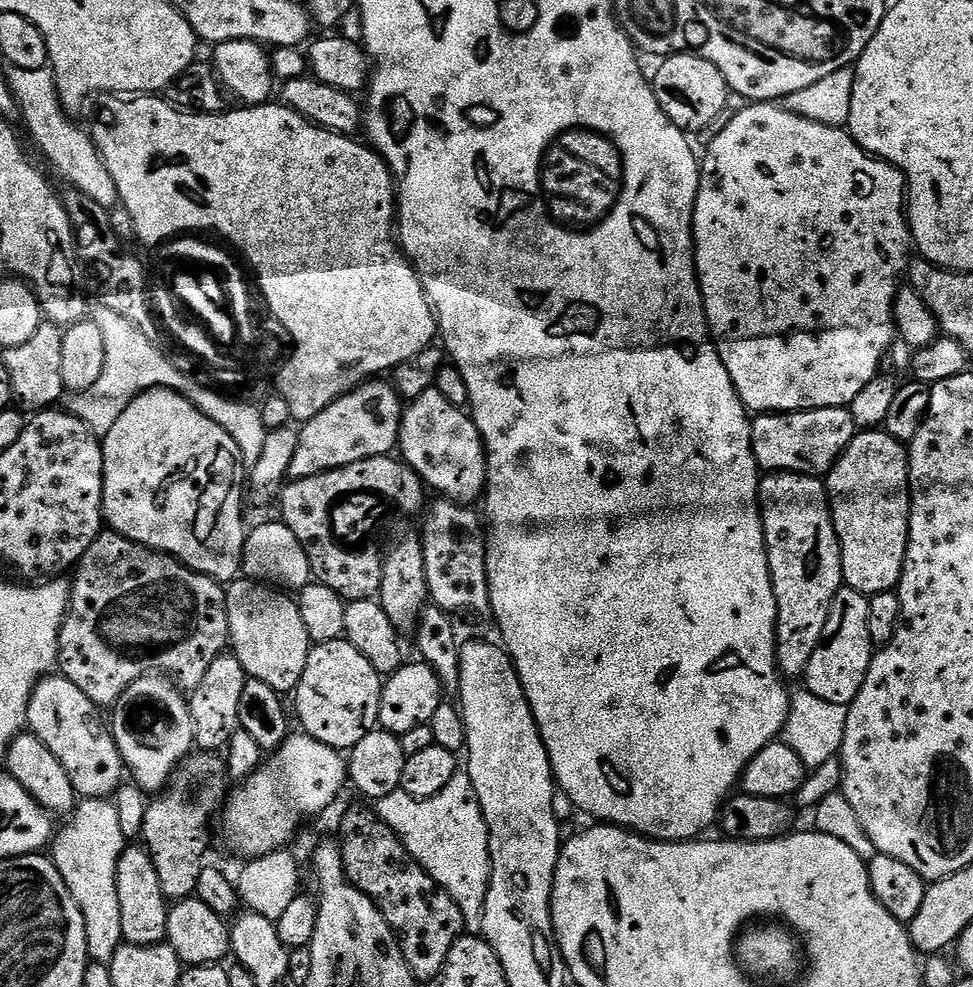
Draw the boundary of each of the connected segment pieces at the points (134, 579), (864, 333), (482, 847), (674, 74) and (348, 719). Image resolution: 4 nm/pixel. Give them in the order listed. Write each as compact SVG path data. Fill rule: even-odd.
M104 530L94 538L86 554L82 554L75 572L76 577L70 580L68 613L60 627L58 668L98 706L115 704L116 699L145 674L174 678L184 690L197 688L202 678L206 678L210 662L217 660L229 647L228 611L225 589L220 581L211 580L164 552L155 552L116 532Z
M748 102L743 105L745 108L735 113L733 121L730 122L726 130L714 142L708 145L708 156L700 165L700 185L696 195L696 205L692 215L692 242L696 254L696 276L700 279L700 293L704 299L704 313L708 319L708 326L712 330L712 335L716 339L716 349L722 358L722 366L726 366L726 374L730 374L730 382L734 382L734 390L740 396L740 401L745 408L756 414L766 412L805 412L815 408L842 408L847 406L862 386L870 382L881 371L880 356L884 356L891 346L892 340L897 339L896 319L892 313L892 303L896 297L896 290L901 283L900 275L905 275L906 269L910 264L908 248L913 247L912 229L908 227L908 213L906 211L906 181L904 173L900 172L892 164L887 164L884 160L879 160L877 156L871 156L848 131L847 127L836 128L832 124L823 124L817 120L811 120L805 116L800 116L797 112L791 112L780 102Z
M458 770L449 784L430 798L414 798L398 791L375 801L374 810L394 830L406 850L454 898L462 910L465 929L472 934L483 933L484 899L488 893L488 877L492 875L492 859L488 849L488 823L478 802L474 782L467 771Z
M676 52L673 56L663 57L659 64L656 77L653 75L650 80L652 89L658 98L658 106L666 110L670 122L682 131L699 132L730 104L730 89L726 78L722 78L722 70L697 52Z
M341 638L338 640L331 640L325 644L318 644L313 647L312 652L306 658L306 670L302 670L302 678L298 682L298 686L294 690L294 697L296 696L296 712L294 708L294 716L300 719L300 724L307 735L312 736L318 742L322 742L326 746L337 750L350 750L358 742L362 742L362 738L367 732L373 731L377 727L380 719L380 689L382 687L382 677L379 672L374 670L374 666L370 666L370 662L366 662L366 658L362 658L362 654L358 654L358 650L354 650L354 646L350 646L347 640Z

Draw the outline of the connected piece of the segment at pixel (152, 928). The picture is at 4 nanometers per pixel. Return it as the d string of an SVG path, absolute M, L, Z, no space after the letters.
M125 847L118 858L116 881L118 882L118 906L122 909L122 934L124 943L134 946L162 944L168 938L168 909L170 901L158 886L158 870L150 858L147 847Z

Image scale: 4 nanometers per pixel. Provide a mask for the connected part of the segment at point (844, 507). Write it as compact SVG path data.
M860 430L850 442L850 446L836 460L836 465L826 476L826 487L828 490L828 502L832 506L832 521L836 527L836 533L840 539L840 557L842 558L842 570L844 571L844 582L847 587L858 590L863 596L869 598L891 592L900 583L900 575L904 569L904 559L908 549L908 523L912 513L912 491L908 485L908 450L903 443L889 436L884 430Z

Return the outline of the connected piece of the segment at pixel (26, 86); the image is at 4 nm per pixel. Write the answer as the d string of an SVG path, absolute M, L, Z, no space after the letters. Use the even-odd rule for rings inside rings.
M9 67L7 73L8 85L16 99L19 119L24 119L33 142L40 147L41 154L65 180L65 185L78 189L82 194L86 194L86 198L94 198L94 202L98 202L98 206L103 208L111 210L119 205L118 186L114 186L114 178L110 178L110 170L106 170L106 162L91 135L68 117L71 115L60 100L56 89L56 76L51 67L42 70Z

